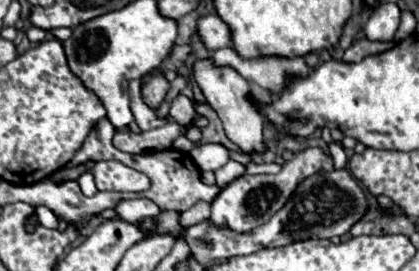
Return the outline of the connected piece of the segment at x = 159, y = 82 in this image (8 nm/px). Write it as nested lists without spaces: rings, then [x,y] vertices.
[[[153,76],[149,82],[143,84],[141,88],[141,96],[143,96],[143,102],[149,106],[149,108],[157,108],[165,94],[169,90],[169,82],[163,78],[163,76]]]

